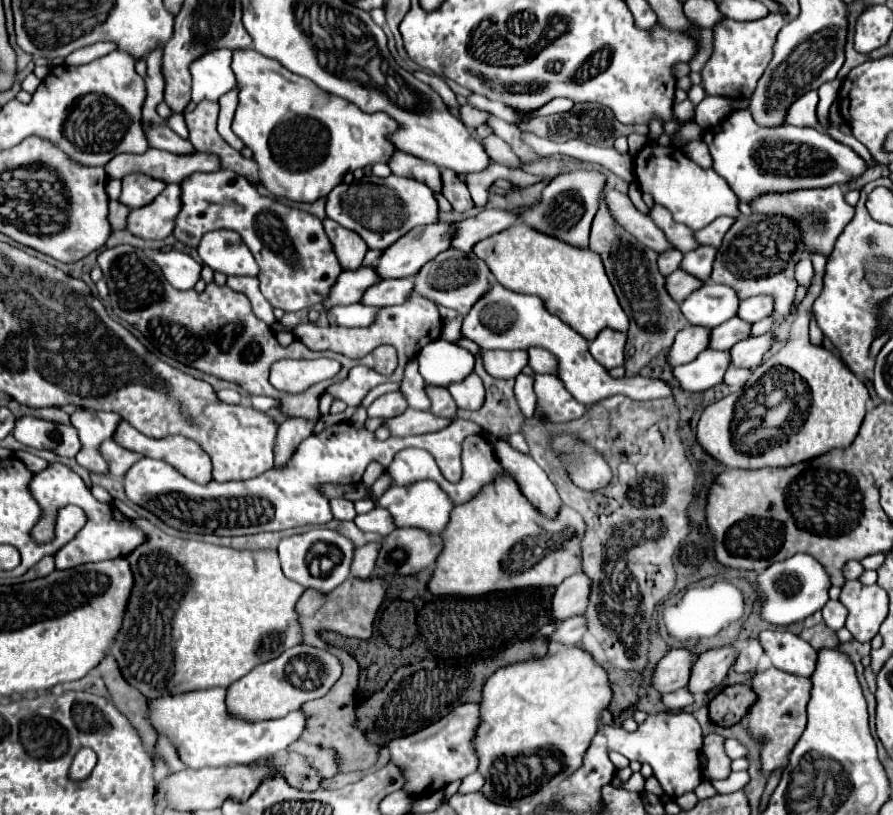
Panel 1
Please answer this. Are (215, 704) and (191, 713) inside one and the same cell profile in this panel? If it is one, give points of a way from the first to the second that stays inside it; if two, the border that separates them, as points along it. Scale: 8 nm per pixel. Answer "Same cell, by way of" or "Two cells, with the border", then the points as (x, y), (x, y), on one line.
Same cell, by way of (200, 705)

